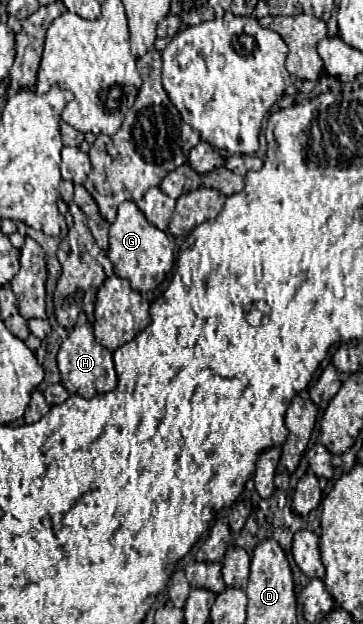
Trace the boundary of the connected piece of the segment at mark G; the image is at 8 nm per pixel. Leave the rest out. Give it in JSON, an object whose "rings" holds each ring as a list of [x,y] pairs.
{"rings":[[[123,201],[117,209],[117,219],[109,231],[107,257],[115,267],[115,275],[129,279],[135,291],[151,291],[167,277],[175,263],[175,241],[155,225],[151,225],[133,201]]]}

